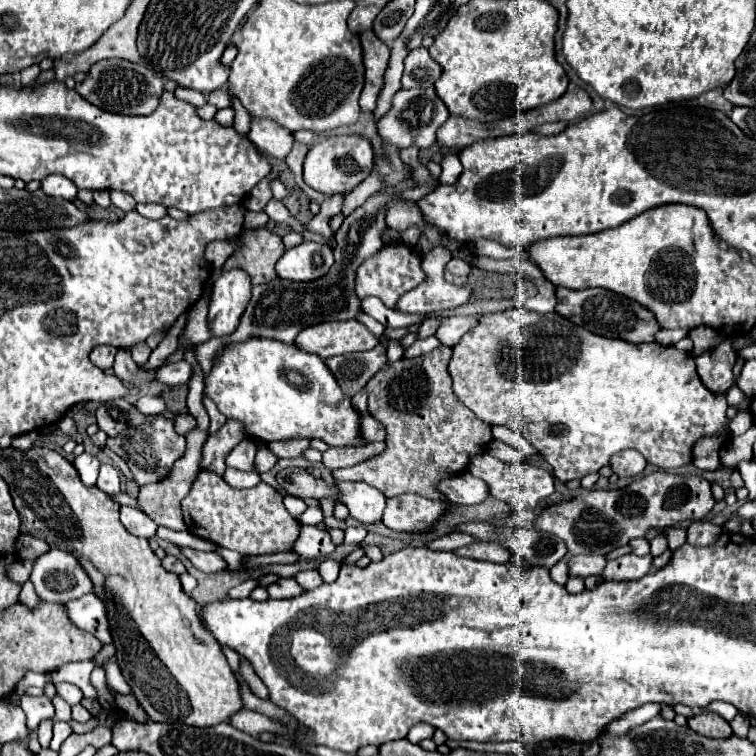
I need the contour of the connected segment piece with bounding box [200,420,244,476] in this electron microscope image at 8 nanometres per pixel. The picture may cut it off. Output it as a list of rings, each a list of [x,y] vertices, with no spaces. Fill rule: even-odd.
[[[228,420],[216,434],[208,436],[204,448],[202,448],[202,462],[200,470],[212,470],[218,476],[224,476],[226,454],[236,446],[236,440],[240,442],[244,438],[242,424],[236,420]]]

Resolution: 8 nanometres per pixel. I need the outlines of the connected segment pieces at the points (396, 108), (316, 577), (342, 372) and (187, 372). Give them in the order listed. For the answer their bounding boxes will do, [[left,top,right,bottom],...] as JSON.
[[378,88,448,150],[294,570,322,590],[326,344,388,398],[154,360,192,386]]

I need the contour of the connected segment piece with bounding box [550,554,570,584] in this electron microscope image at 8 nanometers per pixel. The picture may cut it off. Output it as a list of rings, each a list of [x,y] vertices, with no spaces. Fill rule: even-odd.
[[[566,554],[566,558],[562,558],[562,562],[558,562],[558,564],[550,570],[554,582],[566,584],[566,580],[568,580],[568,560],[570,560],[570,554]]]

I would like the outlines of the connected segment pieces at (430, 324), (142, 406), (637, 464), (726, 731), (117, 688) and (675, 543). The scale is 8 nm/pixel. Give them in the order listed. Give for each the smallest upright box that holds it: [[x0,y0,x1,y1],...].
[[418,316,442,338],[132,396,166,414],[610,450,646,478],[688,712,732,738],[106,658,130,694],[666,528,686,550]]

